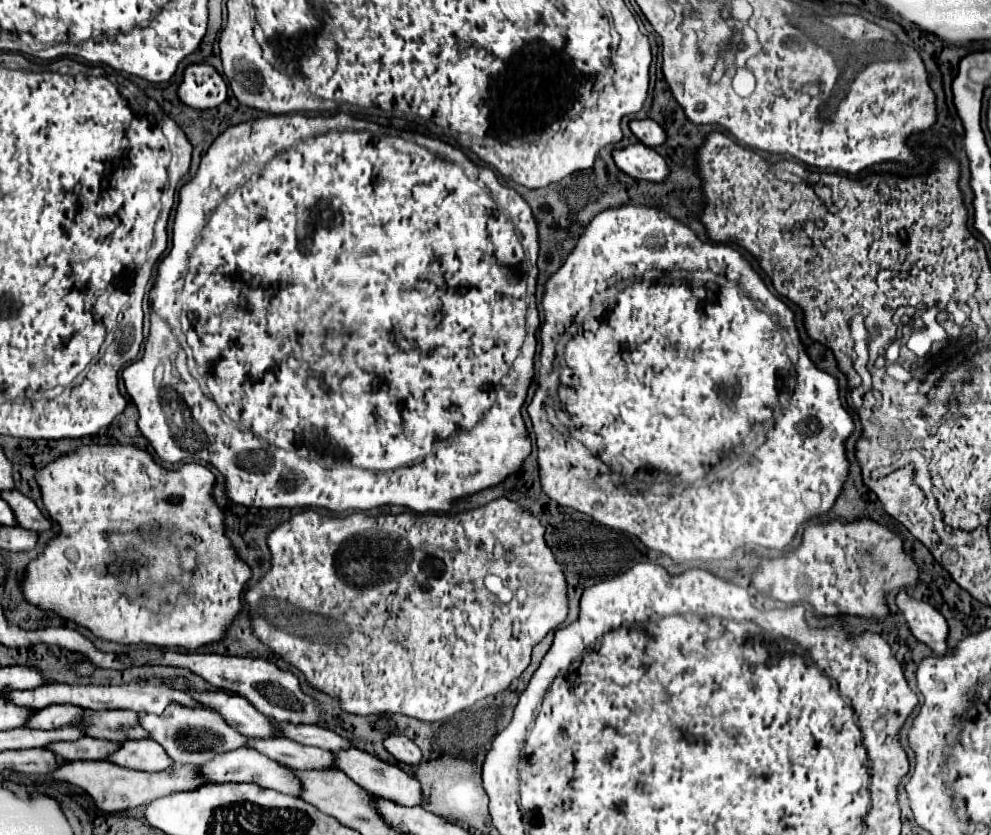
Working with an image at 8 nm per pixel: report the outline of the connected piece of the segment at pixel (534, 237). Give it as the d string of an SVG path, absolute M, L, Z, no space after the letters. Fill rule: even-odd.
M300 113L268 115L262 119L228 127L210 145L210 149L202 157L198 173L180 189L180 203L176 207L176 217L172 225L172 249L158 265L158 277L150 291L150 335L144 343L144 355L136 363L128 365L122 373L126 391L136 403L140 413L138 427L142 435L154 447L156 455L162 461L172 465L180 463L184 457L212 465L224 475L224 487L226 487L228 499L246 507L292 509L292 507L310 505L310 507L324 507L330 511L348 511L348 509L366 511L380 505L404 505L418 513L448 511L454 499L492 487L504 481L510 473L516 473L532 449L530 435L520 415L520 407L526 399L526 391L534 373L534 363L532 363L534 351L536 351L534 333L540 323L538 309L534 303L534 277L530 279L530 291L528 291L528 315L526 315L526 299L524 299L526 274L530 270L527 249L532 265L534 265L534 259L538 257L538 229L536 229L536 221L534 221L530 205L514 189L502 185L490 167L476 164L462 153L462 149L452 147L450 143L444 143L440 139L424 139L424 147L420 147L416 143L404 141L394 135L376 135L370 131L362 131L364 127L366 127L364 121L356 121L346 113L338 113L332 117L322 117L322 115L308 117ZM462 167L474 179L480 179L484 187L472 181L462 171ZM176 333L186 333L188 345L198 363L198 371L204 377L208 389L212 391L211 394L204 395L198 381L190 375L186 353L180 347ZM274 453L278 455L280 463L276 469L268 469L268 461L274 457Z

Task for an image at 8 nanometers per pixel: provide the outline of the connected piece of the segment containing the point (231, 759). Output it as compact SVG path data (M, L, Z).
M240 747L236 751L224 751L220 755L214 755L208 763L200 765L200 779L204 779L206 783L256 783L260 787L268 787L286 795L300 793L300 783L288 767L282 767L280 763L268 759L266 755L260 755L250 747Z

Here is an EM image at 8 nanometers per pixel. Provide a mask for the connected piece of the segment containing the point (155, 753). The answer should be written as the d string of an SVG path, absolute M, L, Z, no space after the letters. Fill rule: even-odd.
M132 739L120 743L120 749L116 749L108 761L138 771L164 771L174 763L154 739Z

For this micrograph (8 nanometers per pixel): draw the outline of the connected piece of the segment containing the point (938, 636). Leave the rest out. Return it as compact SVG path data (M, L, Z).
M906 591L896 595L896 605L900 607L912 635L918 641L926 643L936 655L944 655L948 637L946 619L932 605L910 597Z

